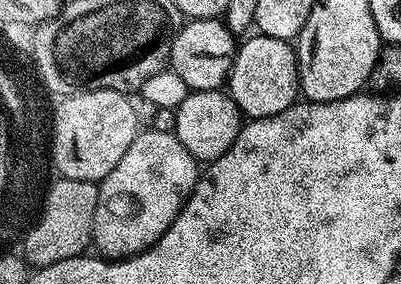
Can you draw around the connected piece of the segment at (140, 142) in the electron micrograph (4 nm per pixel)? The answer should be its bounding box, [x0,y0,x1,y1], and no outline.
[92,128,199,259]

